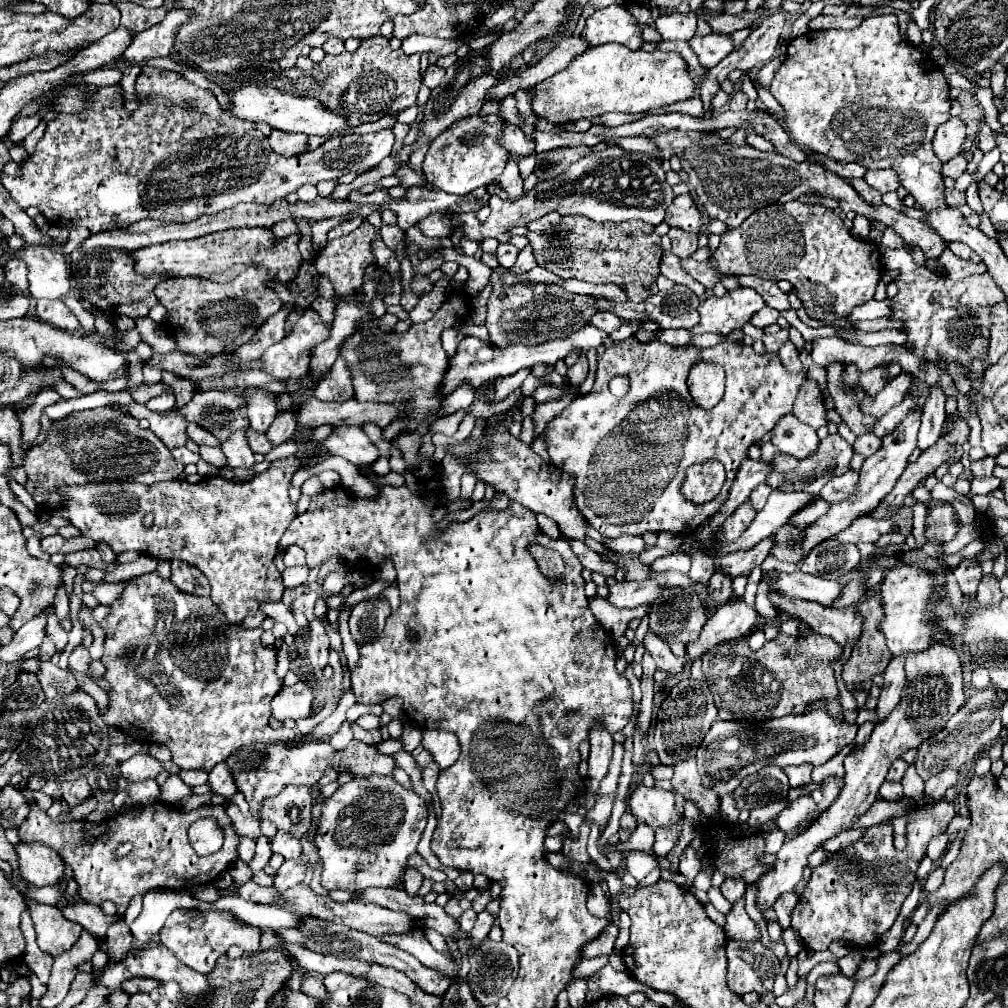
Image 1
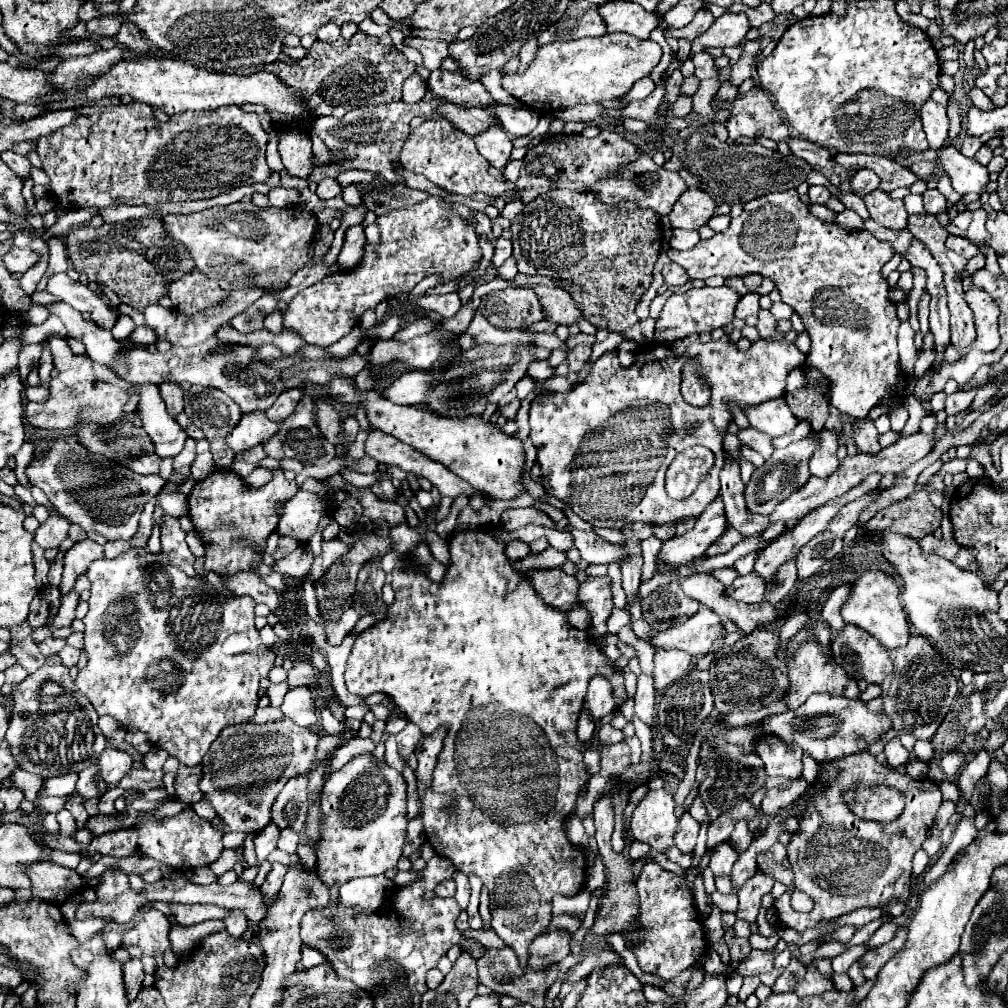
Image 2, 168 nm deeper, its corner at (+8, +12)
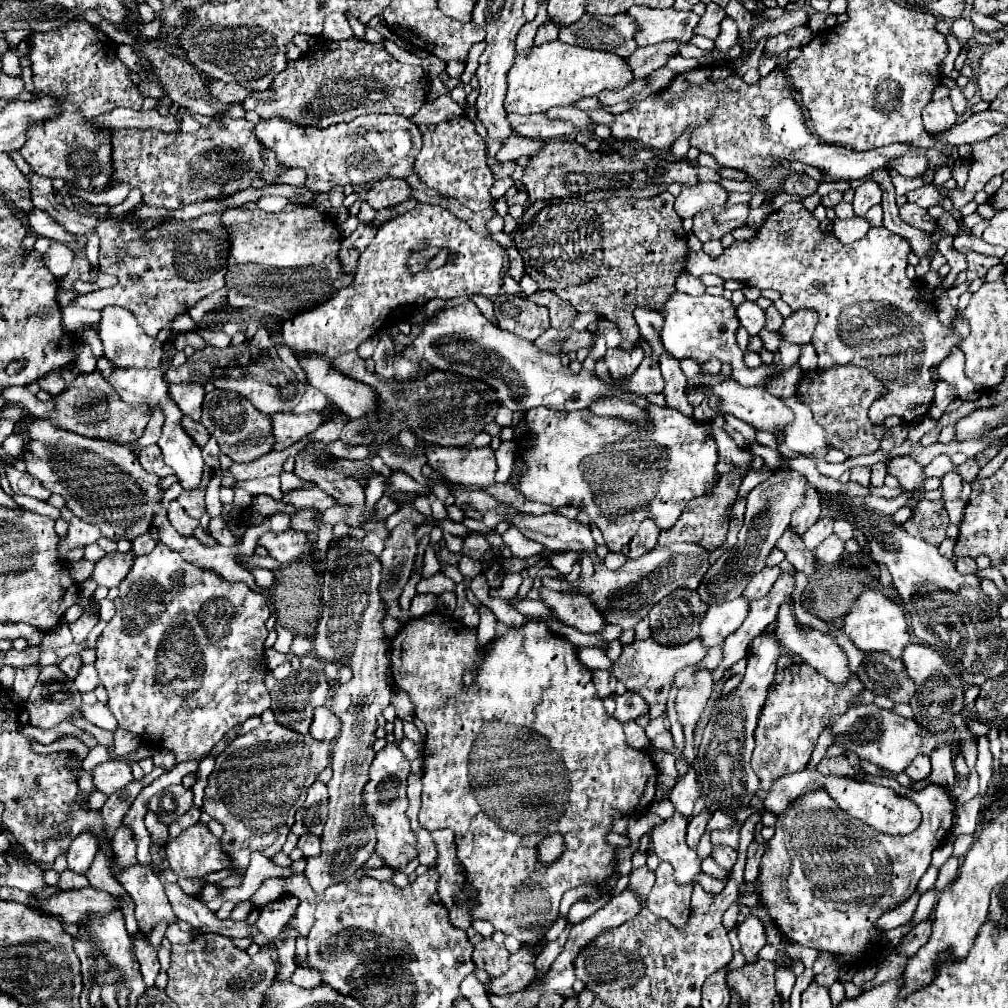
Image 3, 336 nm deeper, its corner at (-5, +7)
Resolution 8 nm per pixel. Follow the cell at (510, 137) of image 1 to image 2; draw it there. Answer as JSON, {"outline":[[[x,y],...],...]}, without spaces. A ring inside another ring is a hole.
{"outline":[[[442,102],[442,104],[438,104],[438,112],[454,128],[458,128],[470,136],[484,132],[492,124],[500,124],[494,116],[490,116],[488,110],[482,110],[482,108],[462,108],[462,106],[456,106],[450,102]]]}

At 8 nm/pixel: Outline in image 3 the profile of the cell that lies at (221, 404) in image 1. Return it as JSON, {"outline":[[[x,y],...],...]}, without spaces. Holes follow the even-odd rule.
{"outline":[[[215,389],[209,393],[203,401],[203,417],[201,423],[207,427],[207,431],[219,441],[221,451],[231,457],[235,463],[249,463],[265,453],[271,451],[273,447],[273,437],[271,437],[271,421],[257,409],[253,409],[251,401],[241,397],[239,393],[225,393]]]}

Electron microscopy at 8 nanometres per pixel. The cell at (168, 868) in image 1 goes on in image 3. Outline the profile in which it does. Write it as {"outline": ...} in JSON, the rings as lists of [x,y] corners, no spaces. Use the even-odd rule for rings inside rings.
{"outline":[[[197,823],[165,845],[169,867],[179,877],[205,877],[231,865],[229,853],[223,851],[221,839],[217,839],[205,823]]]}

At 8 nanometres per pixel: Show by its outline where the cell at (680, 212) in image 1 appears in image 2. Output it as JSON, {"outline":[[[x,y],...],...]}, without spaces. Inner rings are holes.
{"outline":[[[690,188],[678,198],[668,218],[672,228],[698,230],[706,226],[708,220],[714,216],[714,208],[716,208],[716,202],[710,198],[710,194],[698,188]]]}

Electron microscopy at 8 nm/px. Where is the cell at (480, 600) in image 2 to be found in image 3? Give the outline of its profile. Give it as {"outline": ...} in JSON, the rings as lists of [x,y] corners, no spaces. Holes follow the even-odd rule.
{"outline":[[[439,611],[425,613],[425,615],[417,617],[417,619],[409,619],[401,627],[401,631],[393,637],[393,641],[391,641],[391,675],[393,675],[395,689],[401,689],[401,691],[405,691],[409,695],[411,703],[417,707],[417,717],[427,727],[427,741],[425,741],[425,749],[423,749],[425,751],[423,795],[421,795],[423,805],[421,805],[421,811],[419,811],[421,827],[425,827],[427,831],[449,827],[455,833],[457,859],[461,861],[461,865],[465,869],[465,875],[467,875],[465,879],[467,879],[467,883],[471,883],[479,891],[477,905],[473,907],[473,917],[475,919],[489,921],[495,929],[503,931],[505,935],[511,935],[515,939],[519,939],[523,945],[541,941],[545,937],[545,933],[549,931],[549,927],[555,923],[557,913],[559,913],[561,897],[563,897],[563,893],[567,889],[573,889],[573,887],[579,887],[579,885],[589,885],[589,883],[601,883],[605,877],[609,877],[613,873],[615,855],[613,857],[609,855],[611,847],[605,841],[605,835],[611,831],[613,813],[619,811],[621,815],[633,815],[633,813],[643,811],[645,807],[649,807],[649,803],[655,797],[655,783],[657,783],[657,767],[655,767],[655,763],[651,761],[651,757],[645,751],[627,747],[623,724],[613,716],[605,713],[603,701],[597,695],[597,689],[595,689],[595,683],[593,683],[593,669],[585,667],[579,661],[577,649],[567,637],[557,635],[551,629],[547,629],[547,623],[541,621],[541,619],[535,619],[535,621],[527,619],[525,625],[511,627],[503,637],[497,637],[497,639],[489,641],[487,645],[479,645],[475,627],[467,627],[463,623],[449,621]],[[443,625],[455,625],[455,629],[451,627],[443,635],[437,635],[437,627],[443,629]],[[465,673],[473,675],[471,685],[463,683]],[[581,721],[585,721],[585,731],[579,733],[575,727],[579,727]],[[553,833],[559,833],[563,837],[565,851],[563,851],[563,857],[559,857],[557,861],[545,865],[545,863],[539,861],[539,857],[533,857],[533,851],[537,851],[539,843],[545,837],[553,835]]]}

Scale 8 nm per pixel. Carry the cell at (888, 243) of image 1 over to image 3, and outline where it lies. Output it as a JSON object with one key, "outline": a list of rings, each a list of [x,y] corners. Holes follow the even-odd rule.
{"outline":[[[905,203],[899,207],[899,217],[903,223],[915,227],[915,229],[921,229],[921,231],[927,231],[927,233],[933,233],[935,231],[935,219],[931,219],[931,215],[927,213],[927,209],[915,205],[915,203]]]}

